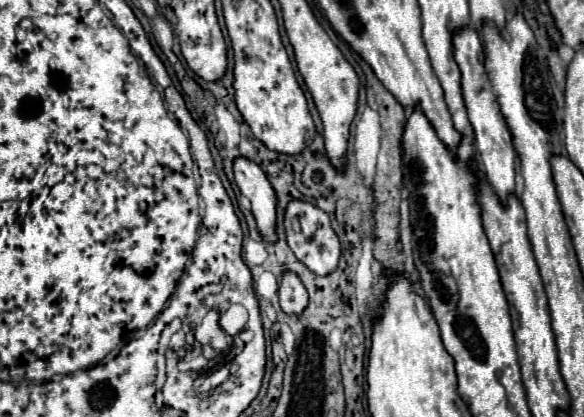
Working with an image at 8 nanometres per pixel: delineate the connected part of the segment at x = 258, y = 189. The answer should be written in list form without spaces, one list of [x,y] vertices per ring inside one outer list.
[[[240,157],[234,161],[234,177],[242,195],[252,203],[252,215],[256,219],[258,231],[264,241],[276,243],[276,193],[264,175],[264,171],[256,163],[248,163],[248,159]]]

